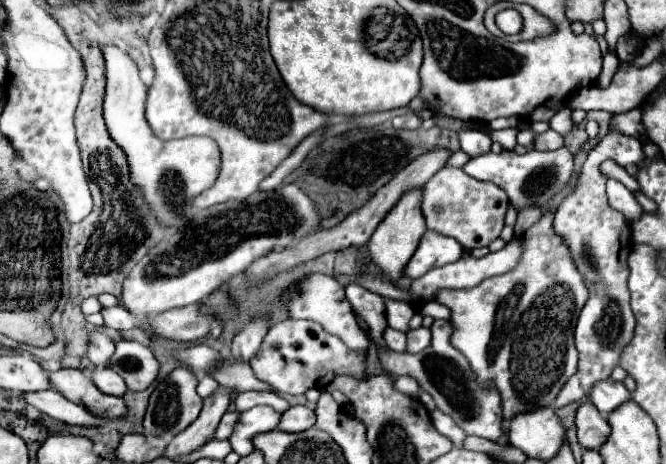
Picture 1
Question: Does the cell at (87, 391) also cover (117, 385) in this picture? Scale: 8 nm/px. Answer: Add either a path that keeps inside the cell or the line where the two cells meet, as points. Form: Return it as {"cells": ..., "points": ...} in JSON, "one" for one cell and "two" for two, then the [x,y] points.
{"cells":"two","points":[[89,372],[91,380],[93,380],[95,386],[103,394],[123,397]]}

